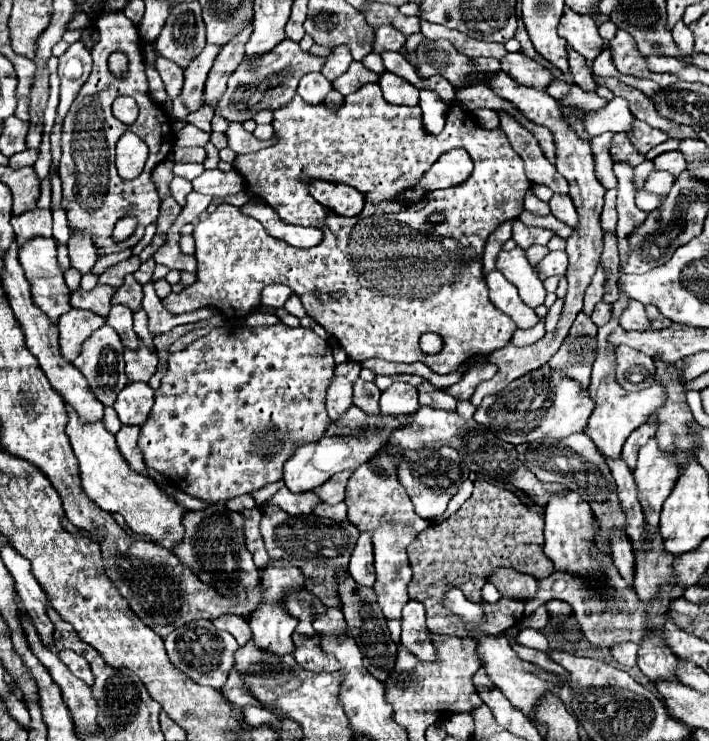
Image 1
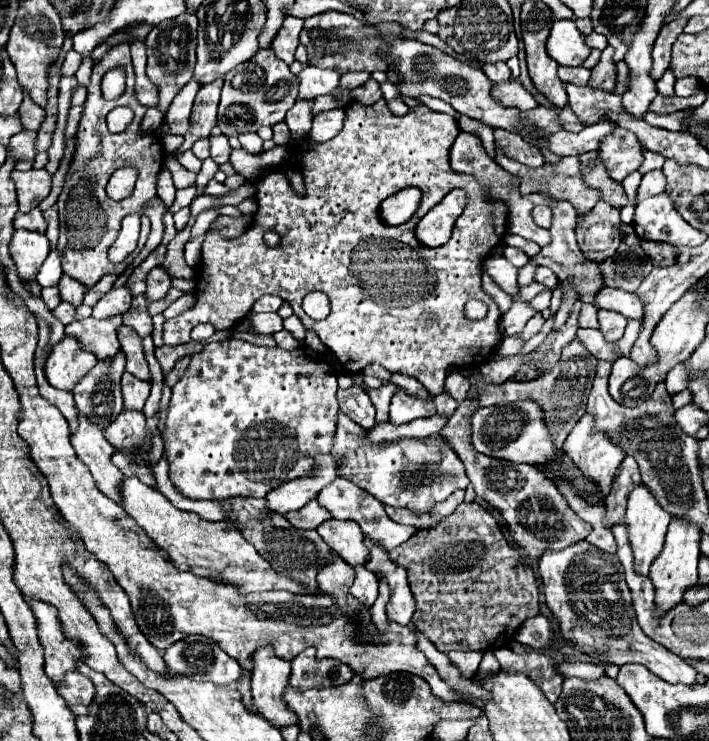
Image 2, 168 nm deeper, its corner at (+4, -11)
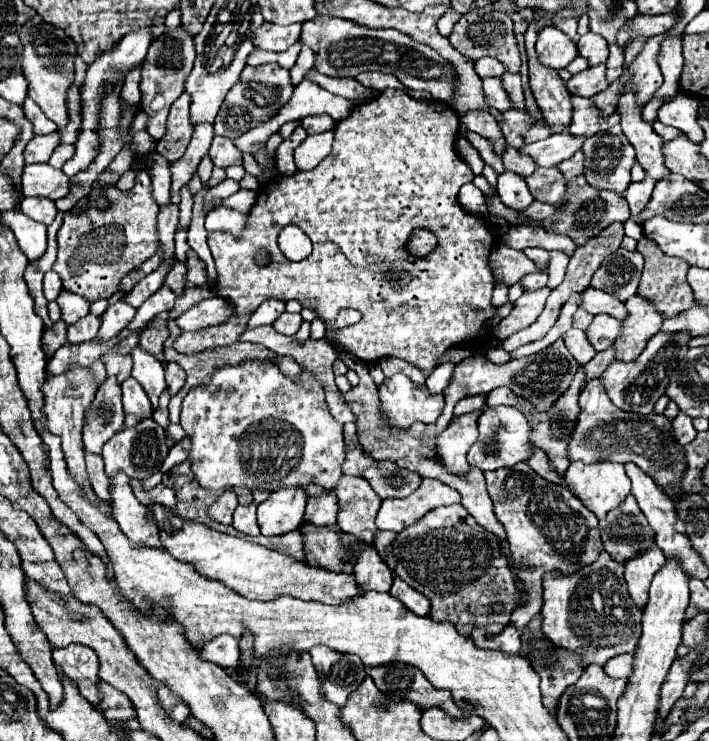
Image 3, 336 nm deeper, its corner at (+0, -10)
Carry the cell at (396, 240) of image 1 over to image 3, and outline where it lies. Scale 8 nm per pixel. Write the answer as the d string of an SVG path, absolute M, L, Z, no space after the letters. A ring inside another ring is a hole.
M387 89L387 91L379 93L375 99L357 105L347 119L337 123L333 149L315 169L311 169L307 173L305 171L297 171L295 175L277 175L263 189L259 189L257 203L253 205L253 209L247 215L247 229L243 231L243 235L239 239L235 239L233 235L227 235L227 233L213 233L213 235L207 237L207 243L209 243L209 249L213 253L213 259L215 259L215 265L217 265L217 273L219 273L217 285L215 285L217 287L217 297L229 301L231 307L233 307L233 313L231 313L231 317L225 323L219 323L217 327L213 325L213 327L205 327L205 329L199 329L199 331L181 331L177 335L177 339L175 339L175 343L173 343L173 349L179 351L179 353L191 355L191 353L197 353L197 351L203 351L203 349L231 345L245 331L247 321L253 315L253 311L263 303L263 299L271 299L271 297L273 299L283 299L283 301L295 299L303 307L311 307L317 313L317 317L325 321L325 327L327 327L325 339L331 341L331 343L341 345L341 349L353 353L359 361L363 361L363 363L377 363L379 359L385 359L385 357L397 357L397 359L403 359L403 361L413 363L415 367L419 367L425 377L429 377L433 373L433 369L439 365L439 359L441 359L441 355L445 351L449 351L449 349L453 349L457 345L475 345L475 347L485 345L487 335L489 335L489 321L495 317L495 311L497 311L497 307L491 305L491 291L493 291L495 281L493 281L493 273L491 273L491 267L489 267L489 255L491 255L491 251L493 251L493 247L497 243L497 235L495 235L495 231L491 229L491 225L483 217L471 215L471 213L463 211L461 205L457 205L457 191L459 191L459 187L465 185L465 183L472 182L475 177L471 167L467 167L467 163L457 153L457 147L455 147L457 145L457 137L459 137L459 115L447 103L443 105L443 103L435 103L435 101L433 103L415 101L415 99L411 99L407 93L403 93L399 89ZM291 223L301 227L303 233L313 241L313 255L309 255L303 261L289 261L281 253L281 249L277 247L279 231L285 225L291 225ZM415 229L427 229L427 231L435 233L435 237L437 237L437 249L433 249L427 257L415 257L407 249L409 235ZM259 251L267 251L267 255L269 255L269 263L267 265L257 265L255 255ZM383 255L405 255L405 261L401 261L395 267L393 263L379 261L379 257L383 257ZM343 307L359 309L363 313L363 319L359 323L355 323L355 325L345 327L345 329L333 329L337 313Z

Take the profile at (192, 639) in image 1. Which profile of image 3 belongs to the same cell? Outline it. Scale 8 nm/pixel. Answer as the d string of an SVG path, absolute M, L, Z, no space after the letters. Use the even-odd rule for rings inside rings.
M219 635L199 649L199 657L233 673L239 667L239 643L231 635Z

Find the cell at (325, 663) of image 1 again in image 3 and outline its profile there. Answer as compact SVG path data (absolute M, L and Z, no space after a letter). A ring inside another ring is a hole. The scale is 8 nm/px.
M325 645L309 649L313 667L319 675L323 697L335 705L345 705L351 691L359 687L365 677L365 667L359 657L337 653Z

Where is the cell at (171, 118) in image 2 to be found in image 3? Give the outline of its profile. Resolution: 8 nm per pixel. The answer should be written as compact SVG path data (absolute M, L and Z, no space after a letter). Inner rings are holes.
M183 93L171 105L171 111L167 117L167 133L163 135L163 139L157 141L155 151L161 153L169 163L177 161L185 153L187 143L191 141L193 123L189 117L189 107L191 107L191 97Z

